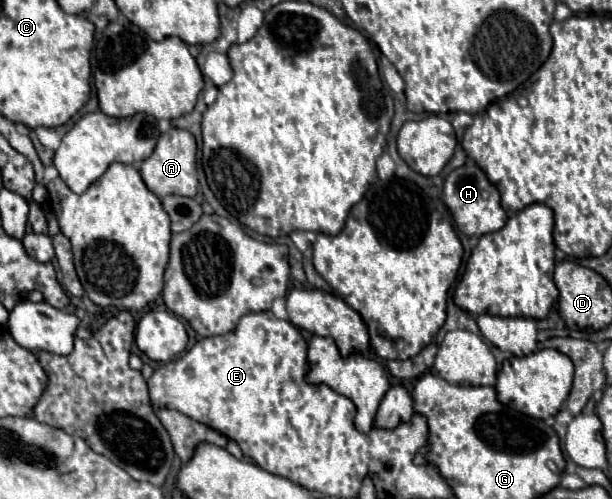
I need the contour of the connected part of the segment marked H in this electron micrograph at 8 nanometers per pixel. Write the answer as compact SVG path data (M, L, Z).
M471 160L465 166L455 168L447 176L445 188L443 188L443 202L447 204L455 220L455 226L467 236L483 236L483 234L501 230L507 222L507 214L499 202L499 190L489 182L487 174Z

